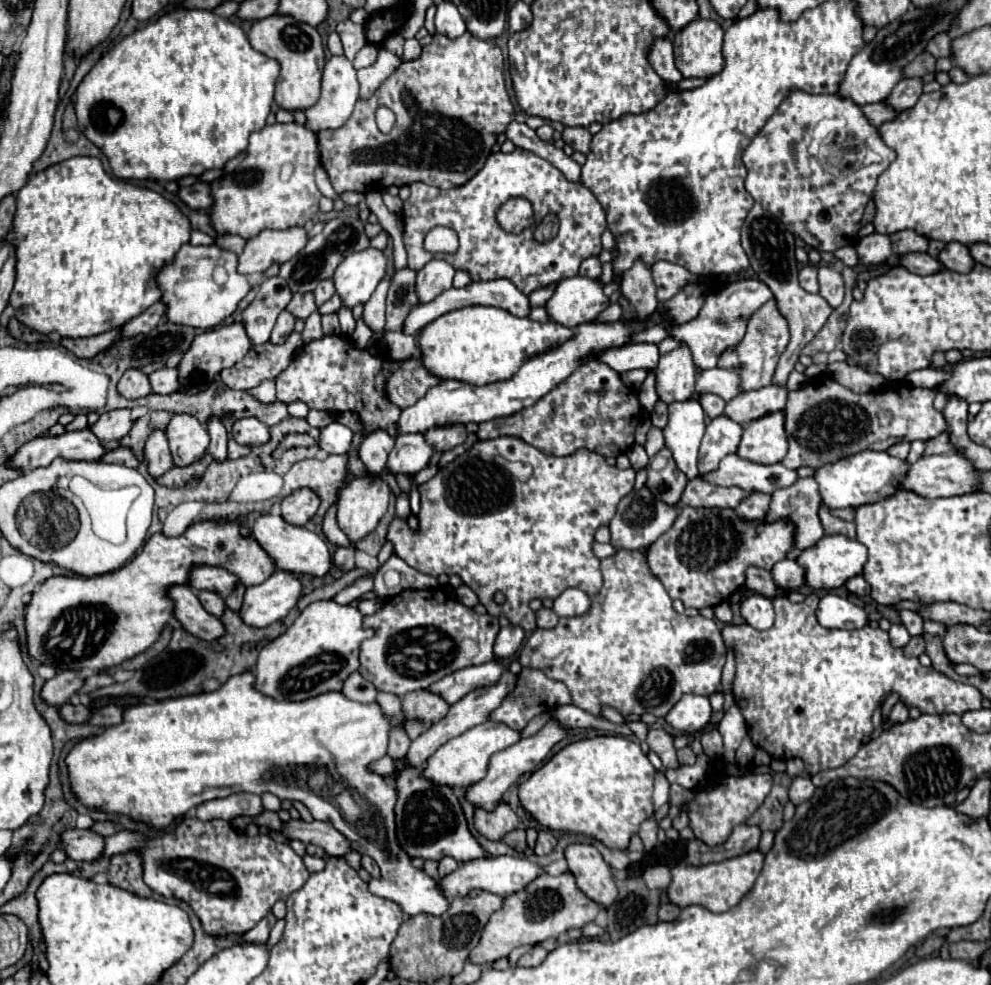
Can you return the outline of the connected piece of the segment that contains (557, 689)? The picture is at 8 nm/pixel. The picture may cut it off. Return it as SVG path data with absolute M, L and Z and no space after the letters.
M523 669L519 673L519 679L517 679L517 687L503 699L503 703L491 713L489 719L493 721L499 721L499 723L507 723L509 727L513 729L523 729L531 717L543 713L543 711L549 711L551 707L561 707L561 705L571 705L573 699L571 699L571 693L567 691L567 687L555 679L549 679L543 671L539 669Z

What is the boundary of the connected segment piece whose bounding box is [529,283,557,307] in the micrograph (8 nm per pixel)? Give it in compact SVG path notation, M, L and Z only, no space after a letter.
M551 283L547 287L541 287L541 289L535 289L531 295L529 295L529 301L531 301L531 307L539 307L539 305L545 305L549 301L549 297L553 295L557 283Z

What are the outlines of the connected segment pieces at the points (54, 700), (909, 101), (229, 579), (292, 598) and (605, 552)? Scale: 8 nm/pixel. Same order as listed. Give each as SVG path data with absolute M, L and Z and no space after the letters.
M61 671L43 685L41 697L49 705L63 705L73 693L77 693L83 687L83 683L85 681L77 675L77 671Z
M905 77L895 85L891 95L885 99L885 103L889 103L897 111L911 109L921 95L921 87L923 87L923 81L919 77Z
M193 567L189 577L189 587L193 587L195 591L207 589L223 599L227 599L227 595L231 595L237 585L239 579L223 567Z
M277 571L261 585L247 587L241 619L251 627L281 621L301 599L301 581L289 571Z
M595 543L595 545L593 545L593 551L595 551L595 555L597 555L599 559L605 559L605 557L615 555L619 549L617 549L615 545L611 545L611 543Z

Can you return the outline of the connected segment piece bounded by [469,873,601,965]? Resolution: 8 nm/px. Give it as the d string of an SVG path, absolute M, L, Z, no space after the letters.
M543 873L535 881L531 881L523 891L509 895L503 907L491 915L489 923L481 933L479 945L469 955L469 961L483 965L493 963L501 957L507 957L515 947L535 945L549 937L559 937L561 933L573 927L583 927L591 923L599 911L601 907L593 899L583 895L571 873L563 873L557 877Z

